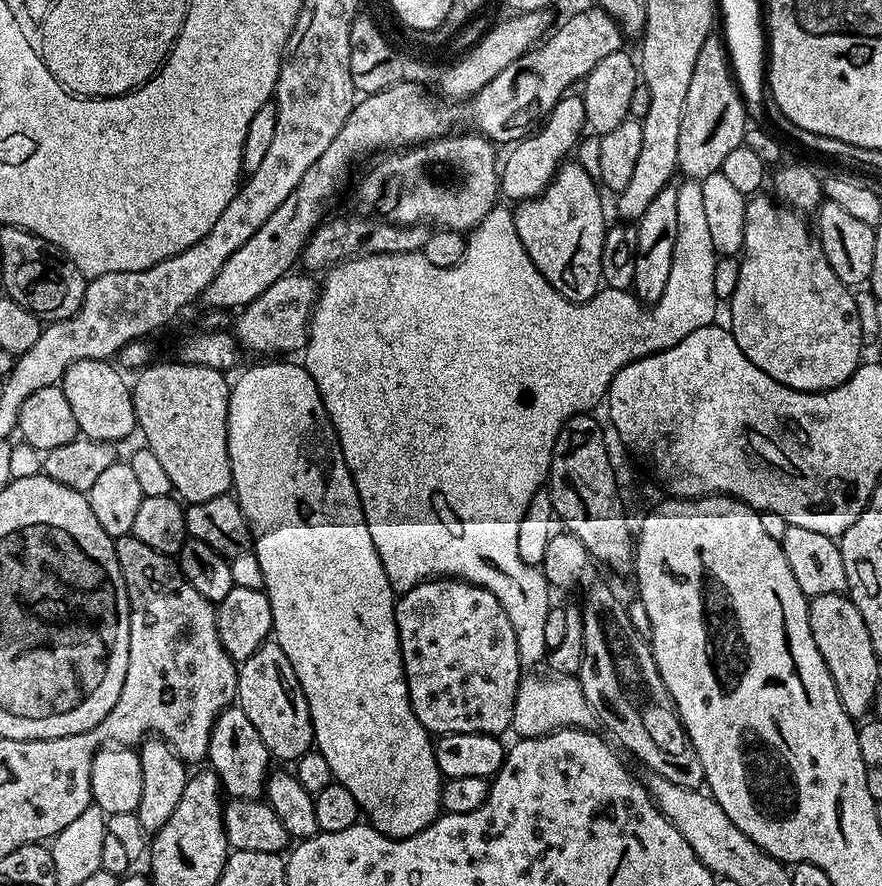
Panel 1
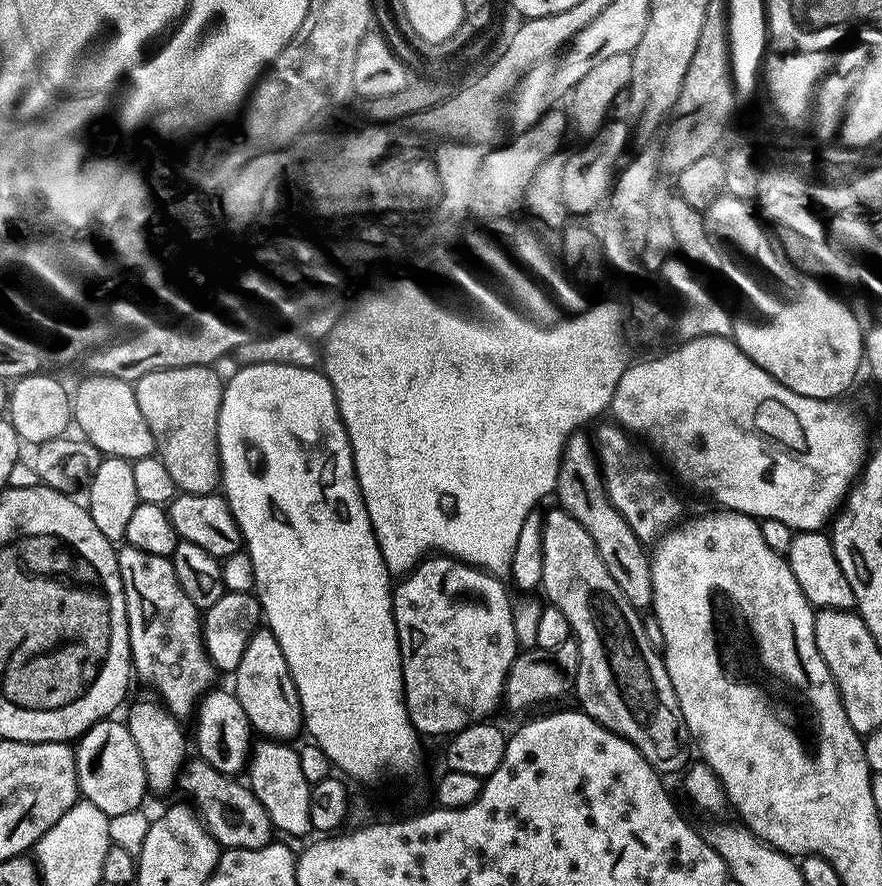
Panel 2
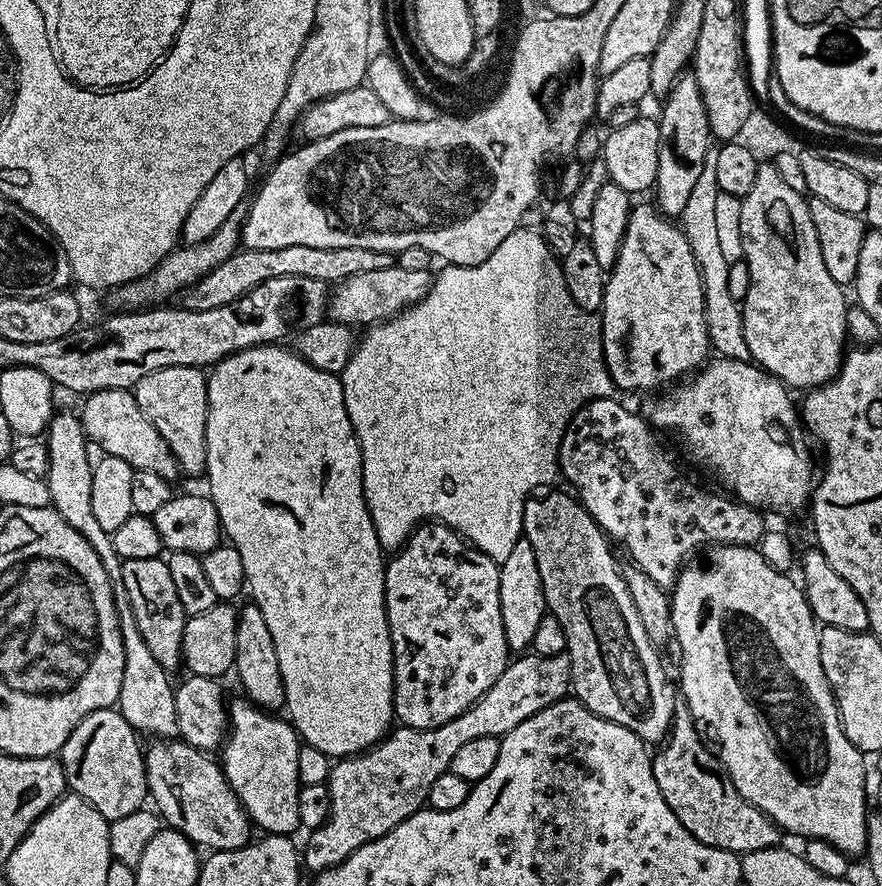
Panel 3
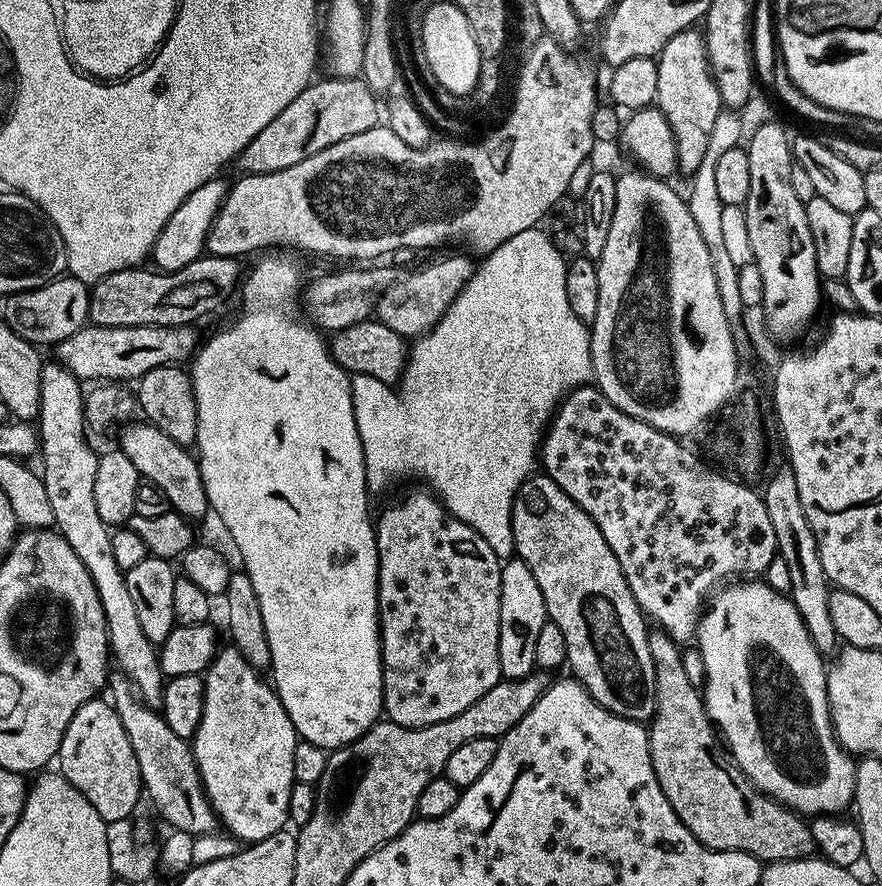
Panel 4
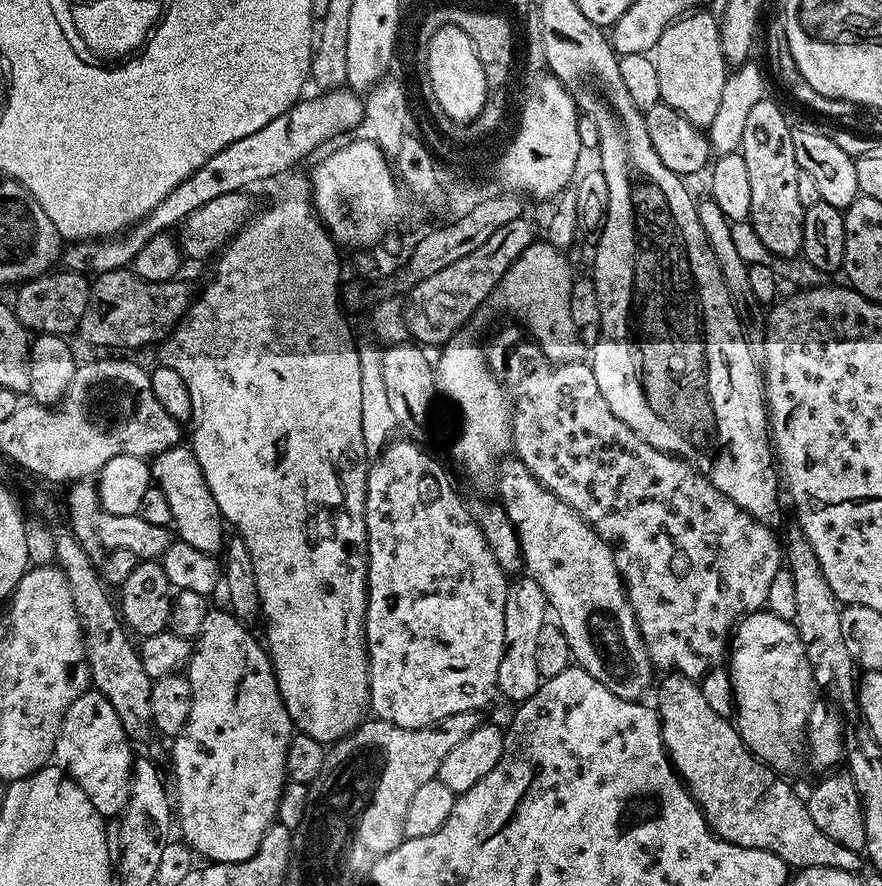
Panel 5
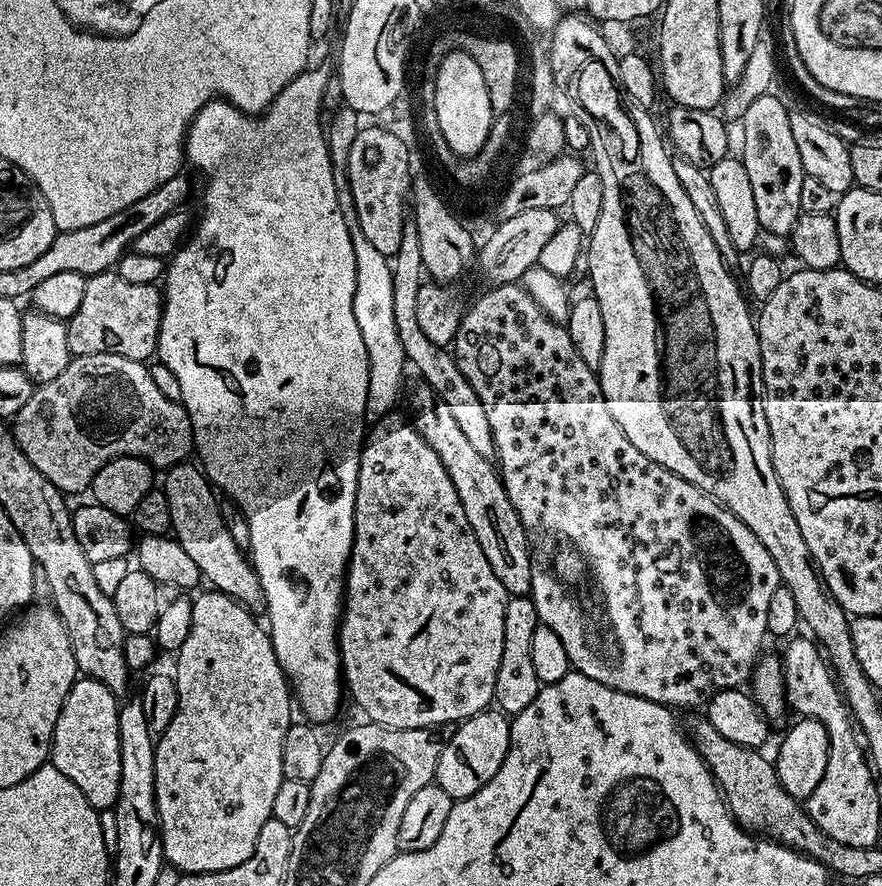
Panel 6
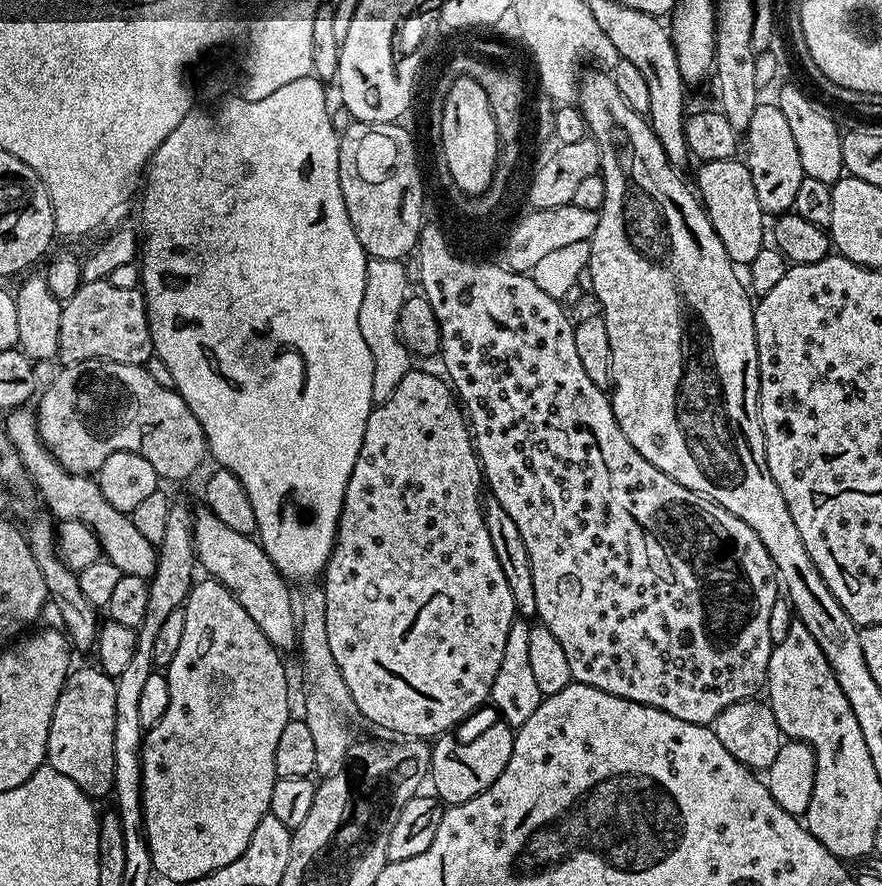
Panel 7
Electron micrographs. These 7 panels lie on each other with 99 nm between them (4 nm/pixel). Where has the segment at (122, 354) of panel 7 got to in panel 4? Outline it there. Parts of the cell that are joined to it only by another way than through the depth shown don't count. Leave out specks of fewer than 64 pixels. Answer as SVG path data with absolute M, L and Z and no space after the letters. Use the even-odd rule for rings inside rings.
M235 256L198 257L182 270L161 272L148 266L118 270L90 288L88 319L98 326L192 326L237 295L242 283L241 261Z

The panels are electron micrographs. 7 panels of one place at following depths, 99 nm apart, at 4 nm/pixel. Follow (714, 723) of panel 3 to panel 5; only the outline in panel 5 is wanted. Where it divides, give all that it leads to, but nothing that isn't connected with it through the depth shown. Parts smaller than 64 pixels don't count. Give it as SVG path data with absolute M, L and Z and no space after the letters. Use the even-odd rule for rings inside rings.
M767 610L752 612L737 623L730 637L730 651L726 656L726 671L732 684L734 701L734 727L752 755L775 772L788 774L806 756L808 719L818 689L812 680L810 662L796 633L795 623L783 620Z

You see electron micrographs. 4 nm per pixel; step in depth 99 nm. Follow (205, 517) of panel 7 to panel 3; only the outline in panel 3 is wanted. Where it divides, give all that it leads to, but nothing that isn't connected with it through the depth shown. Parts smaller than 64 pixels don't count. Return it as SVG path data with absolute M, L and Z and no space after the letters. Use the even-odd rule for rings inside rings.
M107 388L89 392L85 400L88 401L85 402L84 409L79 409L78 412L80 424L84 428L85 436L95 447L97 444L101 448L99 451L103 455L122 458L122 462L126 462L134 470L151 470L154 474L170 481L175 481L181 475L174 454L170 454L170 446L166 446L166 438L162 438L162 434L158 434L158 430L154 430L154 422L150 422L150 418L146 418L146 414L142 414L135 395L129 389Z

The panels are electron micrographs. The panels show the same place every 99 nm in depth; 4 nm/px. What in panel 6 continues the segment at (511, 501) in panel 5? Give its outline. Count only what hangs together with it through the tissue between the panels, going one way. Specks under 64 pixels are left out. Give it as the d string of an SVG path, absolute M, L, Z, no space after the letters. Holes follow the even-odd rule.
M413 219L404 221L402 230L402 242L398 246L395 256L391 257L392 280L390 276L390 288L392 284L392 304L390 310L394 314L394 326L398 330L398 342L404 347L404 358L409 365L416 367L416 372L423 383L429 384L434 390L437 400L450 410L454 422L458 422L462 435L474 446L477 454L482 458L495 461L496 447L494 446L494 434L490 430L490 422L486 418L486 410L474 394L474 386L458 370L458 362L455 355L445 345L430 342L422 326L418 326L418 290L425 283L426 273L422 262L422 250L418 246L418 231Z

